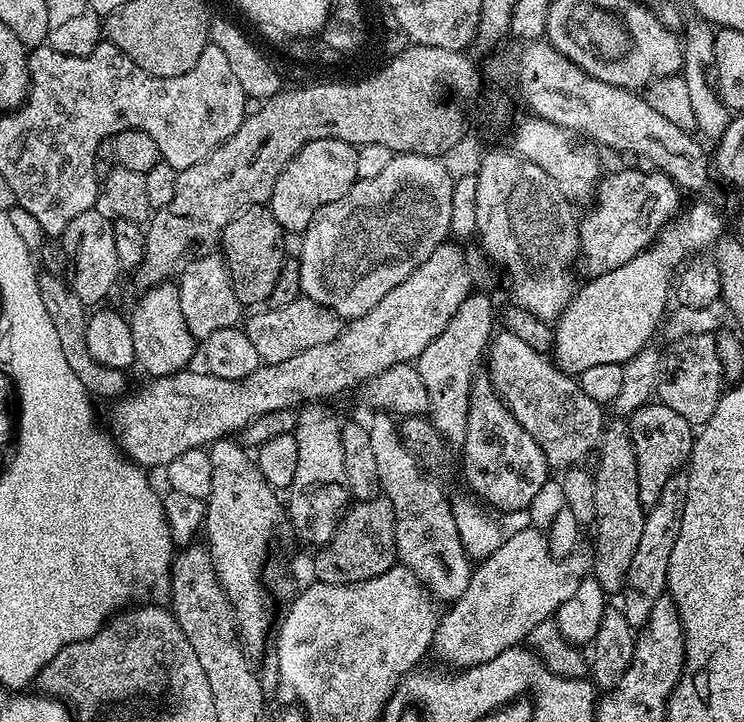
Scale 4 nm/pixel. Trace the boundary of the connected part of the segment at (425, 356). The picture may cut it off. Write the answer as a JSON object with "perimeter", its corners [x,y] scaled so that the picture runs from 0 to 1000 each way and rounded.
{"perimeter":[[[636,407],[628,410],[616,424],[610,440],[599,446],[599,457],[567,485],[558,499],[567,535],[575,542],[575,571],[578,586],[598,611],[622,611],[626,596],[629,558],[632,557],[634,528],[641,519],[640,503],[647,503],[653,483],[664,465],[661,457],[661,416],[656,410]]]}

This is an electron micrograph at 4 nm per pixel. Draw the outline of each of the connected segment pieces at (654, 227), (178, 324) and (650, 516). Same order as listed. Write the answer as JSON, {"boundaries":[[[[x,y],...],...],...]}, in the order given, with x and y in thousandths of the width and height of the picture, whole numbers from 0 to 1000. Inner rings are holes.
{"boundaries":[[[[840,230],[833,240],[816,241],[802,253],[798,267],[801,284],[786,299],[778,301],[780,312],[780,352],[778,359],[785,360],[785,371],[792,384],[808,382],[820,374],[831,374],[831,368],[841,368],[847,357],[871,348],[871,342],[879,337],[887,320],[894,316],[913,295],[915,267],[911,256],[897,241],[886,235],[870,235]]],[[[222,391],[208,395],[192,406],[194,411],[175,432],[175,447],[180,463],[180,490],[183,504],[194,508],[200,522],[227,521],[246,515],[254,508],[258,492],[265,492],[266,472],[253,454],[242,422],[242,400],[235,392]]],[[[915,651],[907,654],[890,673],[890,684],[884,684],[884,695],[879,695],[870,705],[863,745],[858,749],[858,762],[852,762],[852,773],[847,777],[847,789],[841,789],[841,806],[836,816],[839,837],[836,846],[841,861],[852,873],[859,873],[870,864],[874,845],[879,845],[879,834],[895,824],[898,813],[898,785],[901,784],[901,762],[906,762],[906,751],[911,751],[911,734],[917,706],[925,683],[925,657]]]]}

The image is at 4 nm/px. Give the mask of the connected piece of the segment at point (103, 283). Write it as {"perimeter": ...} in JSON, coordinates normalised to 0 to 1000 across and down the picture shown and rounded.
{"perimeter":[[[125,291],[116,296],[105,296],[99,307],[85,312],[83,316],[83,337],[94,367],[94,398],[97,406],[116,424],[138,422],[134,420],[149,407],[156,386],[164,381],[159,346],[153,346],[152,306],[136,294]]]}

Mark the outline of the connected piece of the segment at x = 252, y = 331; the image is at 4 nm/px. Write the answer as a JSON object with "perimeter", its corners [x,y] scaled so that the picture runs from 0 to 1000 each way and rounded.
{"perimeter":[[[405,413],[390,418],[390,424],[349,429],[345,438],[331,443],[331,458],[336,474],[341,474],[341,485],[347,485],[355,504],[384,501],[384,496],[395,496],[406,485],[417,485],[417,479],[433,479],[433,474],[453,471],[460,453],[458,439],[427,418]]]}

